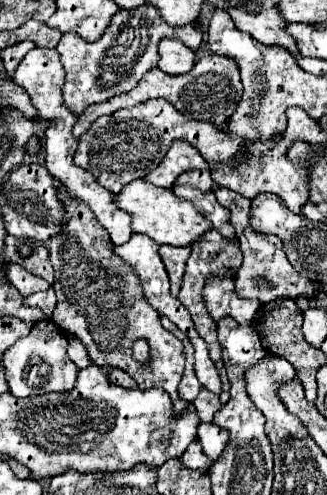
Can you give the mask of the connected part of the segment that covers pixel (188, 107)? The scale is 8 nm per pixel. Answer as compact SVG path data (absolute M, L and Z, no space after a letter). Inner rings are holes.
M206 53L200 61L196 61L192 71L186 73L186 75L168 75L168 73L160 71L158 67L154 67L140 79L140 83L132 91L122 93L122 95L114 95L104 103L90 105L78 117L78 123L74 125L72 135L80 137L90 127L90 123L100 115L112 115L118 109L134 107L138 103L144 103L144 101L156 99L156 97L162 97L162 99L170 101L184 117L188 117L188 119L204 119L204 121L210 121L214 127L220 129L220 127L224 127L226 119L234 113L240 95L242 95L242 83L240 83L238 65L228 57Z

